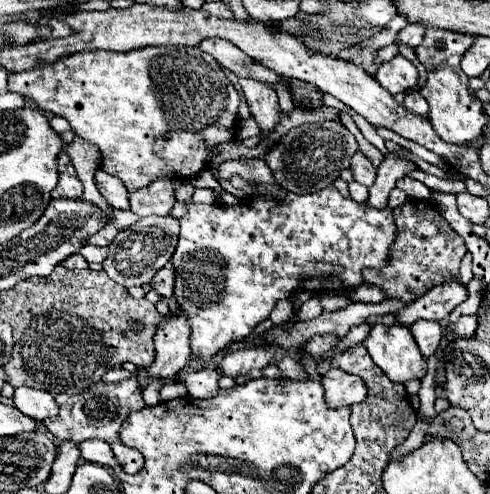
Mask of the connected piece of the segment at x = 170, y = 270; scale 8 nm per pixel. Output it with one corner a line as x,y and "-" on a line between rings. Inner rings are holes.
169,262
169,264
165,264
157,274
155,274
155,278
153,278
153,282
151,282
151,288
153,290
157,290
163,298
173,298
173,282
175,282
175,268
173,268
173,264

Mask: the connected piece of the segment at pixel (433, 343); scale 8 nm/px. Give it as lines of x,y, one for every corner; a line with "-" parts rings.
417,320
415,324
409,326
409,330
411,330
421,354
425,358
429,358
437,350
437,346
441,342
441,326
439,326
439,322

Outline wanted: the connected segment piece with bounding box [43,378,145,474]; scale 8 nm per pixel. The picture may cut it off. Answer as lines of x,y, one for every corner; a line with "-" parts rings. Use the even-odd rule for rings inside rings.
129,378
129,380
121,380
121,382
113,382
113,384
107,384
107,382
97,382
93,384
91,388
87,388
85,392
77,394
77,396
55,396
57,404
59,404
59,414
55,418
49,418
49,420
43,420
45,428
61,442
73,442
73,444
79,444
83,440
89,440
89,438
99,438
99,440
105,440
111,450
113,450
113,456
117,458
119,466
127,472
127,474
135,474
143,468
143,456
137,456
135,450
131,448
123,448
119,444
119,428
123,424
123,420
129,416
131,410
141,410
145,406
143,398
141,398
141,386
137,384
137,378

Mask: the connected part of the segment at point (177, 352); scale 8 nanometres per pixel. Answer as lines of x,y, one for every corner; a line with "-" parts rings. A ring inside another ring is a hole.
177,310
175,316
163,320
157,326
153,340
155,340
155,362
147,368
147,372
163,382
173,380
175,374
183,370
191,360
189,322
185,320
185,312

